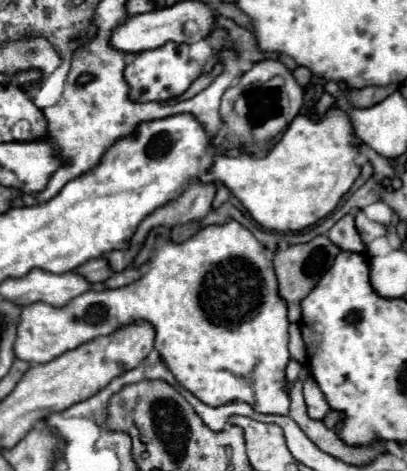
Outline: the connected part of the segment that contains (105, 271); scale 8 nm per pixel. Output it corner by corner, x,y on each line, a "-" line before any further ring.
108,258
90,260
88,264
84,264
84,266
76,268
76,272
78,272
78,274
82,274
82,276
84,276
86,280
90,280
90,282
106,282
106,280
114,274
114,270
112,270
112,266
110,266

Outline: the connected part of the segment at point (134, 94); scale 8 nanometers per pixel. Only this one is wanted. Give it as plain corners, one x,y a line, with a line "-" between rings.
168,42
156,50
144,50
132,56
124,68
124,78
130,86
132,102
160,102
174,96
180,96
188,90
188,86
202,74
202,66
188,58
188,44

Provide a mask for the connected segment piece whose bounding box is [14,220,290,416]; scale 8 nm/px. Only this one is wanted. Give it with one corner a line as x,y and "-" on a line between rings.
230,220
224,226
206,226
182,244
158,240
152,258
144,266
144,272
146,274
136,284
104,292
90,290
68,302
64,308
52,308
50,304
40,302
24,306
16,322
16,358
28,364
44,364
88,340
94,340
96,336
112,334
132,320
148,320
156,328
154,348
160,352
164,364
170,368
176,380
198,400
208,406
242,400
248,402
256,412
288,416
290,398
284,392
284,368
290,360
288,310
278,294
272,262
264,256
264,246
252,236
252,232
248,232
248,228
236,220

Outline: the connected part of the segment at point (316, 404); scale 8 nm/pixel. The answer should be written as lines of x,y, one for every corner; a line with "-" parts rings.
308,376
308,380
304,382
304,400
306,400
308,416
312,420
322,420
330,410
324,400
324,394
320,392
320,388
316,388
316,382
312,380
312,376

